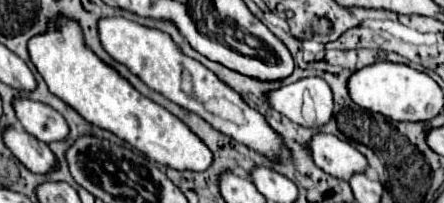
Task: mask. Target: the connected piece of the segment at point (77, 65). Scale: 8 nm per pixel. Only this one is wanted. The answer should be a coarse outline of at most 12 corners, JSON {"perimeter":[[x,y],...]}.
{"perimeter":[[75,18],[29,40],[49,90],[175,170],[209,148],[87,48]]}

